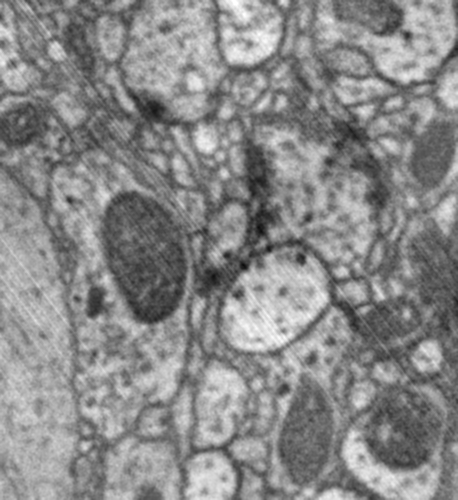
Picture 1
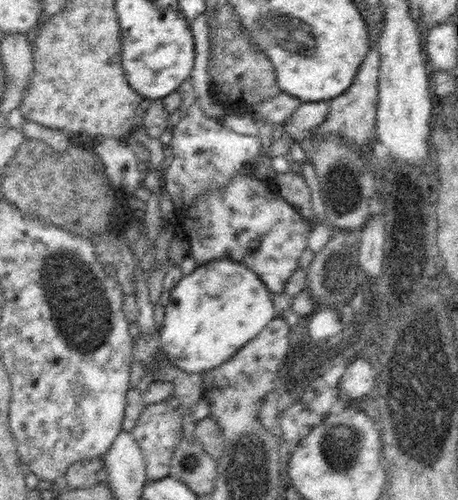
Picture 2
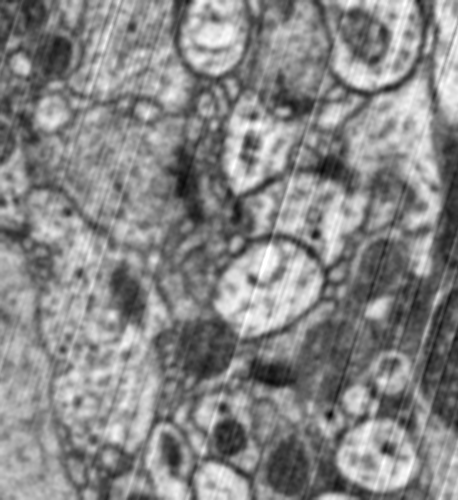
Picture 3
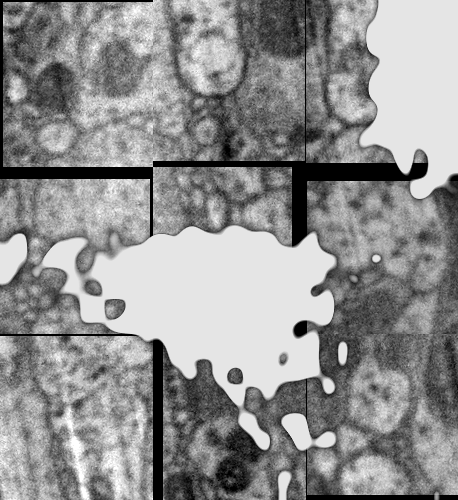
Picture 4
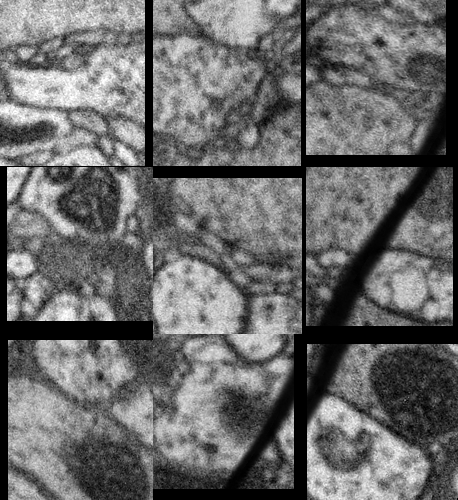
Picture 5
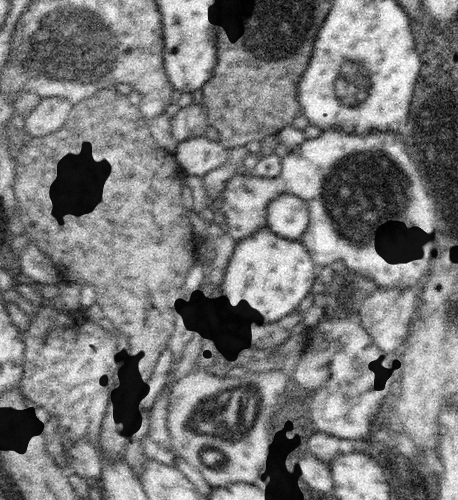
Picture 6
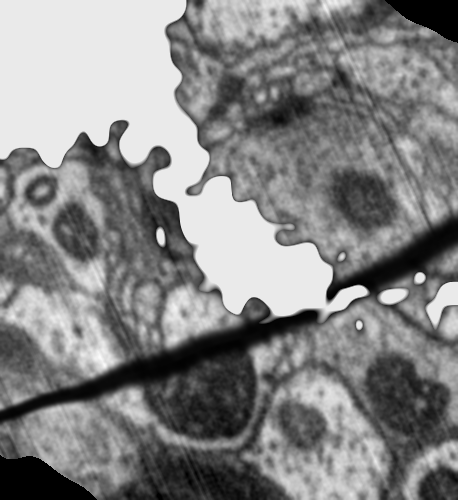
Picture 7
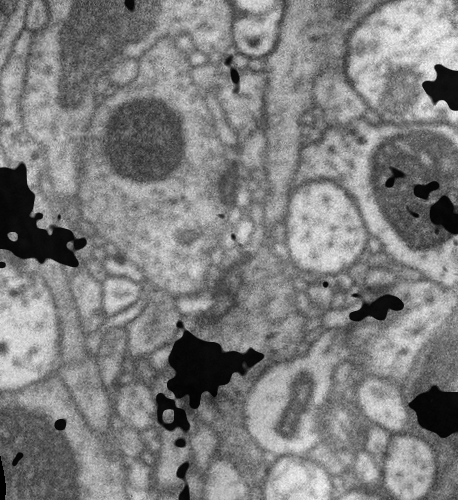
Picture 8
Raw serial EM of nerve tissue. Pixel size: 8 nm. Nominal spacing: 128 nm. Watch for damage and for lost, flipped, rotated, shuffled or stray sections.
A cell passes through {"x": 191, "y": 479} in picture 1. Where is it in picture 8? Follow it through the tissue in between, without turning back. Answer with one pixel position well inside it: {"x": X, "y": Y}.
{"x": 297, "y": 491}

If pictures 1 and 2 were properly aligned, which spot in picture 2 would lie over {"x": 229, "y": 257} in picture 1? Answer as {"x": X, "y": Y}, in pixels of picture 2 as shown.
{"x": 155, "y": 286}

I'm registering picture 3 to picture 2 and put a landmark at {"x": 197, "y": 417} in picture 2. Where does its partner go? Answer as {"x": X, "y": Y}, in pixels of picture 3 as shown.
{"x": 238, "y": 399}

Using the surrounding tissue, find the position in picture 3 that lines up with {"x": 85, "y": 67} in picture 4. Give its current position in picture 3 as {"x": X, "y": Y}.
{"x": 85, "y": 36}

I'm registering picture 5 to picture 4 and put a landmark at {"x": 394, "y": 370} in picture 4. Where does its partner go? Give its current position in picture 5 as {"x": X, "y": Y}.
{"x": 100, "y": 385}

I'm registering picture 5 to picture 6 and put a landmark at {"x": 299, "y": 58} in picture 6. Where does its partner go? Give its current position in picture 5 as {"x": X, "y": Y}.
{"x": 365, "y": 399}

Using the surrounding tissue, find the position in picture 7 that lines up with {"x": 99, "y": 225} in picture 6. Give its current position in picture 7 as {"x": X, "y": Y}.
{"x": 305, "y": 174}

